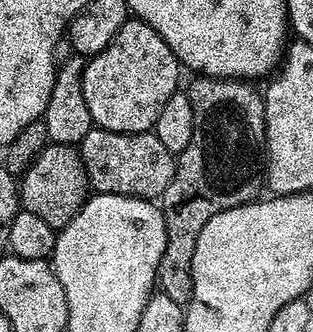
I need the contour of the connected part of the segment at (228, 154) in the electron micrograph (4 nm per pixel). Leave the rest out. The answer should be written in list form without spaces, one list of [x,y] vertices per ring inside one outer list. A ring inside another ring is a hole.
[[[200,76],[194,77],[195,81],[185,88],[187,97],[189,98],[189,106],[193,106],[193,138],[189,138],[189,146],[185,146],[183,152],[178,153],[175,162],[175,173],[173,174],[173,182],[169,182],[169,186],[163,192],[161,197],[161,207],[163,209],[163,217],[165,218],[165,254],[161,254],[161,262],[157,266],[158,291],[169,294],[169,298],[173,298],[173,302],[186,305],[191,301],[191,263],[193,262],[193,254],[197,246],[197,238],[201,234],[201,230],[205,226],[205,222],[209,222],[209,218],[213,218],[217,214],[221,214],[230,208],[236,208],[242,204],[250,204],[260,195],[259,191],[265,188],[265,149],[267,146],[267,127],[265,126],[265,106],[263,105],[263,92],[260,91],[254,83],[246,80],[222,80],[216,76]]]

